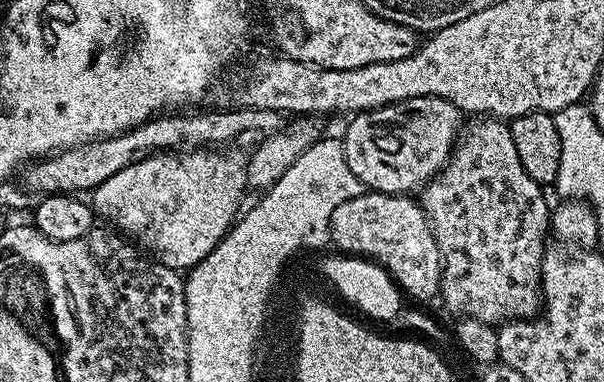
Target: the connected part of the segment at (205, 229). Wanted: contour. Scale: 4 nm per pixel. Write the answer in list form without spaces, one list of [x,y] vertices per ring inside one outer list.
[[[224,152],[152,153],[150,157],[144,157],[139,163],[131,163],[131,167],[118,171],[116,175],[111,175],[111,179],[99,183],[99,187],[91,193],[93,212],[100,220],[102,217],[103,220],[110,221],[105,223],[132,239],[168,269],[188,271],[224,239],[239,216],[241,196],[247,193],[247,178],[242,162],[232,161],[221,153]]]

